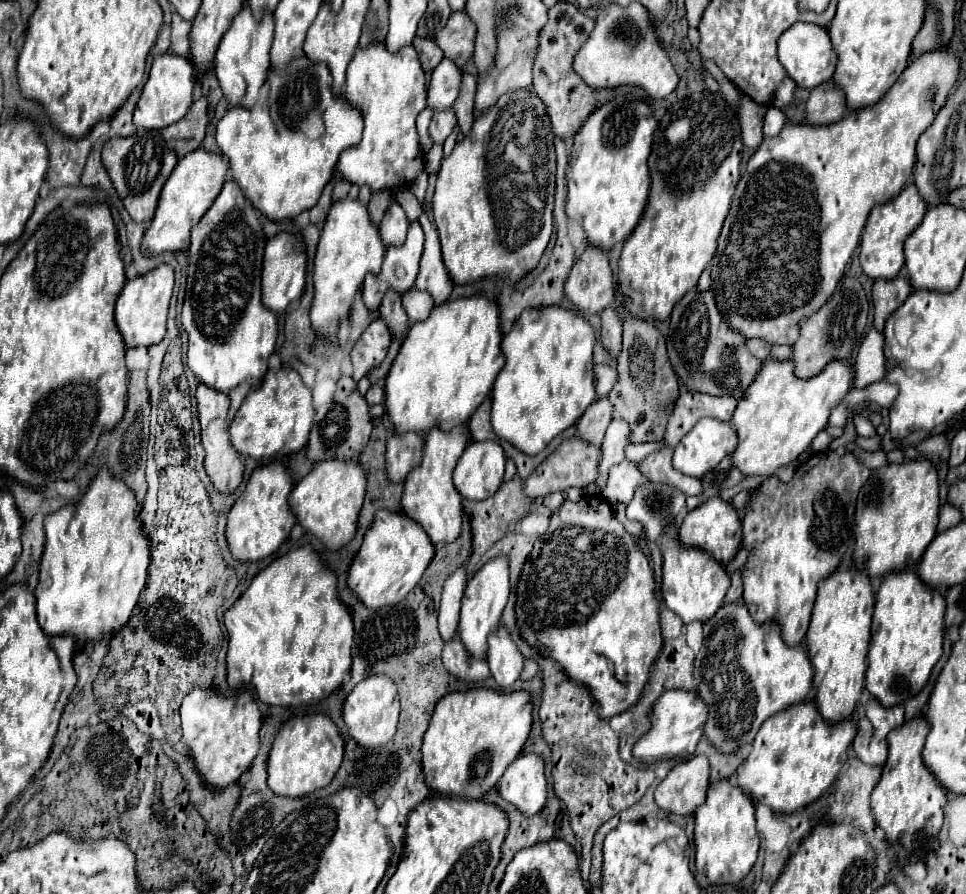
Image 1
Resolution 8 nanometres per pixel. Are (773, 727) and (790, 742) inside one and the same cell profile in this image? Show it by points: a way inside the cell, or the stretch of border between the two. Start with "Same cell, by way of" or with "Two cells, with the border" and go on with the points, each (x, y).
Same cell, by way of (784, 733)

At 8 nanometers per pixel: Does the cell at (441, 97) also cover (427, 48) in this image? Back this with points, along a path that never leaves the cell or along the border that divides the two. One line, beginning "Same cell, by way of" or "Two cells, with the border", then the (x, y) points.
Two cells, with the border (429, 74), (435, 70), (435, 67), (437, 67), (437, 65), (439, 65), (439, 63), (441, 63), (441, 61), (444, 58)

